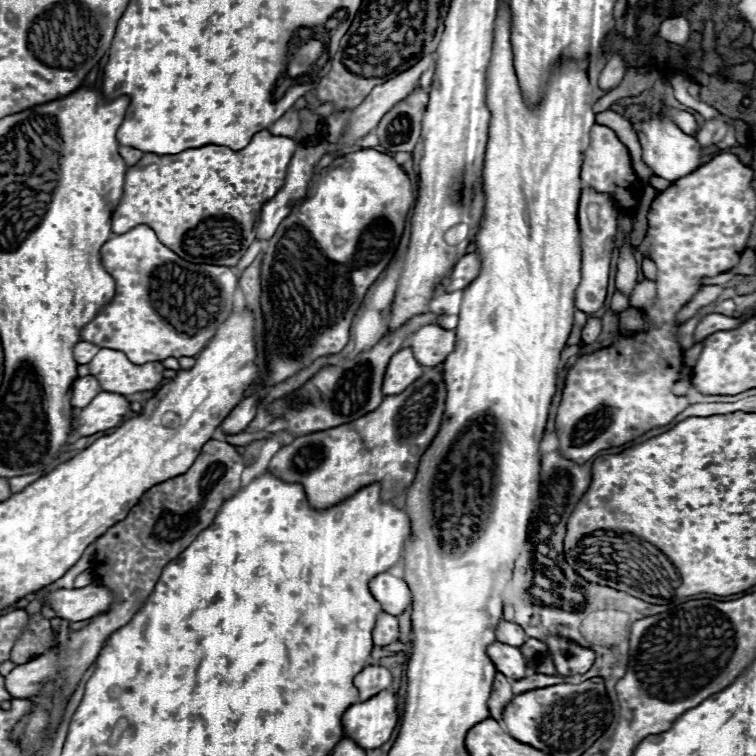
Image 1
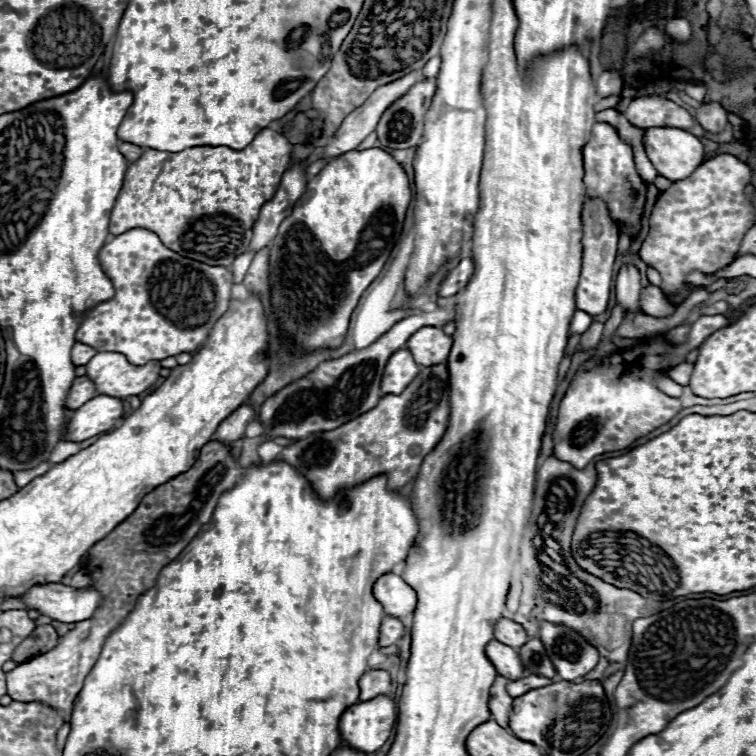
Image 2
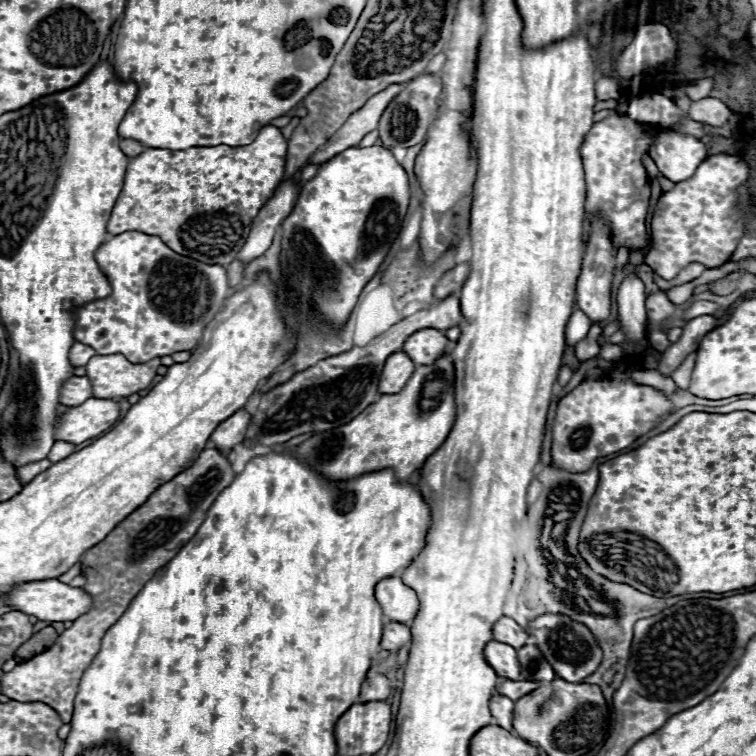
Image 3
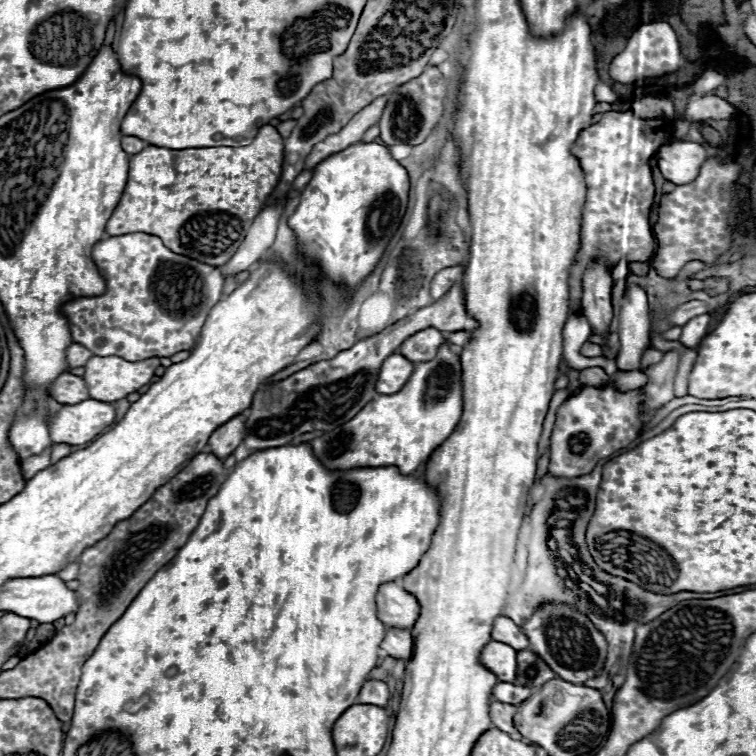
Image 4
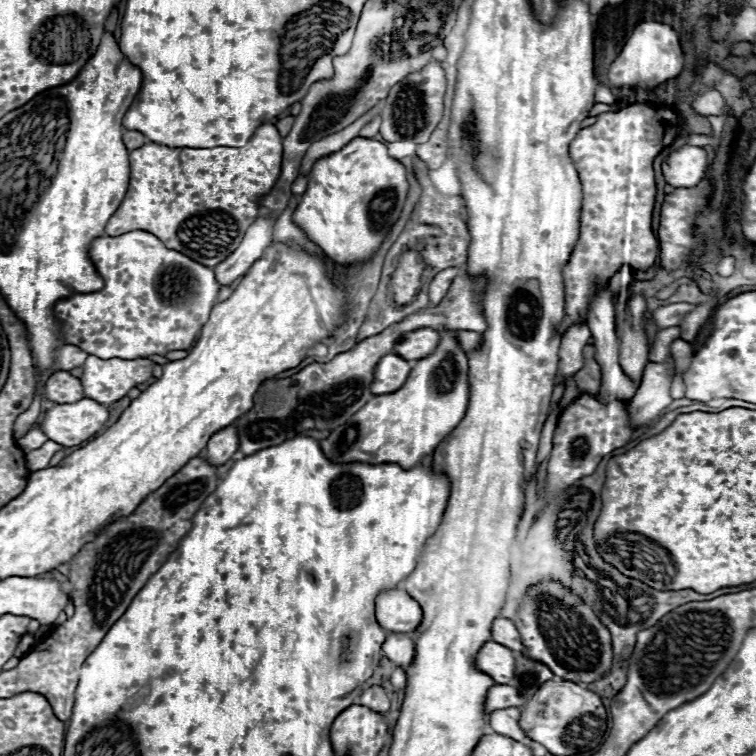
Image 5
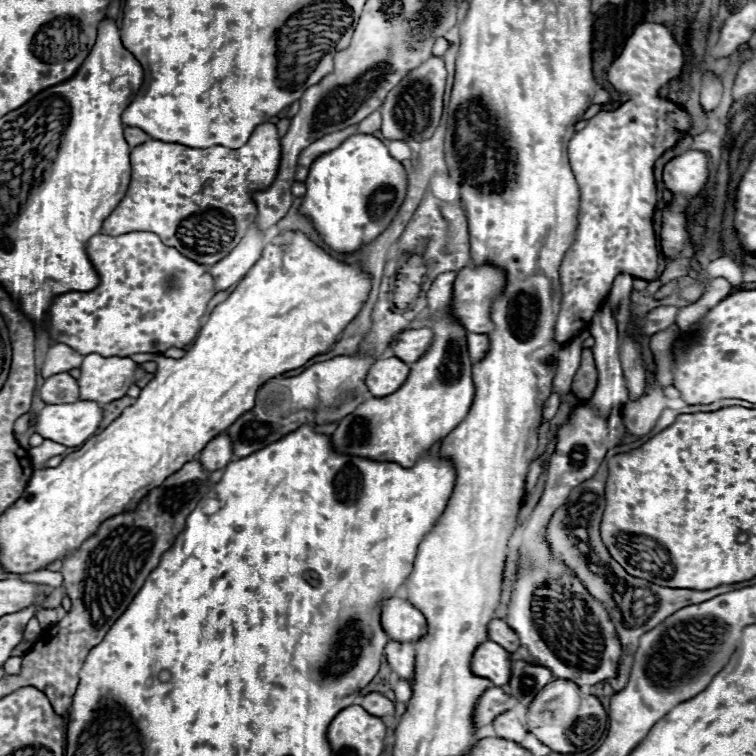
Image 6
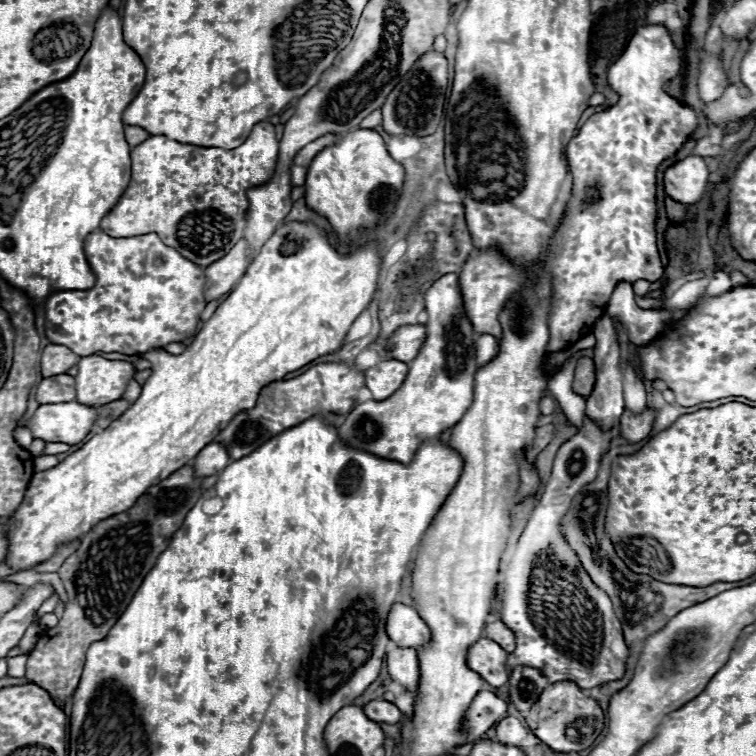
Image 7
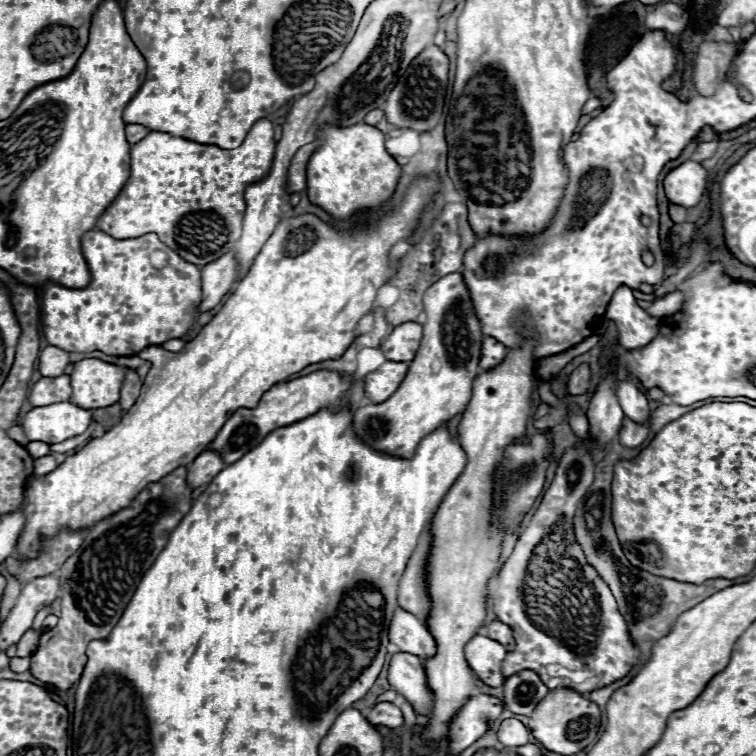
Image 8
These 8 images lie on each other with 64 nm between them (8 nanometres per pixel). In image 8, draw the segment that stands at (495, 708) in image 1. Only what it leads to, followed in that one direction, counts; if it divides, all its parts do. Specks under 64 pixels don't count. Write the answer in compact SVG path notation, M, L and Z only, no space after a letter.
M508 718L500 724L498 728L498 740L506 746L506 748L516 748L516 746L524 746L528 742L528 728L516 720L516 718Z

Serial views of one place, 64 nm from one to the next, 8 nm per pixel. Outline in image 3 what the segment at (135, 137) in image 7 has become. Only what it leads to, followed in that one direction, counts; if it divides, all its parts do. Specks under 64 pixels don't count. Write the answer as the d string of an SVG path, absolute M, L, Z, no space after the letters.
M120 140L120 150L128 156L128 158L134 158L134 156L138 156L138 154L142 154L144 152L144 148L146 146L142 146L140 142L134 142L134 140Z

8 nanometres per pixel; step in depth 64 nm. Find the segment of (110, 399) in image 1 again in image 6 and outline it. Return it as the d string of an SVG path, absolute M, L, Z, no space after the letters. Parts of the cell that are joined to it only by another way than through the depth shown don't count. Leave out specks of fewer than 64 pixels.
M78 400L74 404L48 404L38 412L34 430L46 440L54 440L64 446L80 446L98 430L102 418L102 408L90 400Z

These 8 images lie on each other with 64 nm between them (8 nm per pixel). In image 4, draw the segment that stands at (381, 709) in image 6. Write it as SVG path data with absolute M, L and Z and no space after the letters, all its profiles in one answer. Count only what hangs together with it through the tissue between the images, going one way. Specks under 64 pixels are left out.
M368 680L358 696L360 704L376 704L376 706L386 706L390 698L390 690L386 686L386 682L382 680Z

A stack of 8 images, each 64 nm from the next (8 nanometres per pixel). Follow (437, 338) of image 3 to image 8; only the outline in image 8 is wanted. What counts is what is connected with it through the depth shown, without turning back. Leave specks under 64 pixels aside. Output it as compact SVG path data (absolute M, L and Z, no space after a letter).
M406 322L396 326L386 340L380 344L380 350L388 360L396 362L410 362L420 346L422 340L422 324Z

